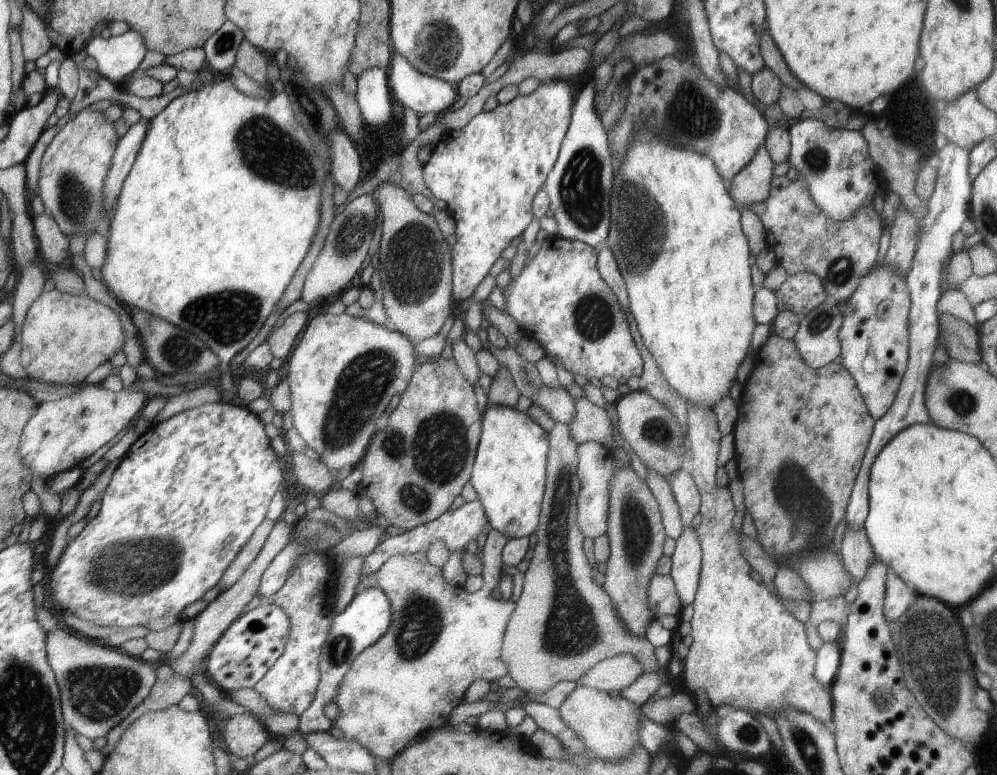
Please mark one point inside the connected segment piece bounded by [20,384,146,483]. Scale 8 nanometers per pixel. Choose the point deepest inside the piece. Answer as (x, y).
(64, 433)

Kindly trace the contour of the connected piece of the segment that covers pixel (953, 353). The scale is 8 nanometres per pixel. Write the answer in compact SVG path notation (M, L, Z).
M949 313L939 315L939 326L942 328L939 344L946 348L951 360L981 362L978 328Z

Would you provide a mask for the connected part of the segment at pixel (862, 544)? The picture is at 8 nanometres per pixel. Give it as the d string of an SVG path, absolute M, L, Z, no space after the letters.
M864 527L860 530L845 530L841 552L844 568L856 583L866 578L870 564L874 564L877 559Z

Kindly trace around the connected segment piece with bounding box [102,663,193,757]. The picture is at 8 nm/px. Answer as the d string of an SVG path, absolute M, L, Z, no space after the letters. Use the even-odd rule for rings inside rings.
M165 663L158 665L156 682L152 686L150 694L116 728L112 729L112 732L107 736L109 745L104 748L103 754L107 757L118 748L118 744L124 738L128 726L138 720L142 714L162 712L162 710L168 710L171 706L178 705L180 700L190 693L192 686L191 680L182 676L182 674L176 674L170 665Z

